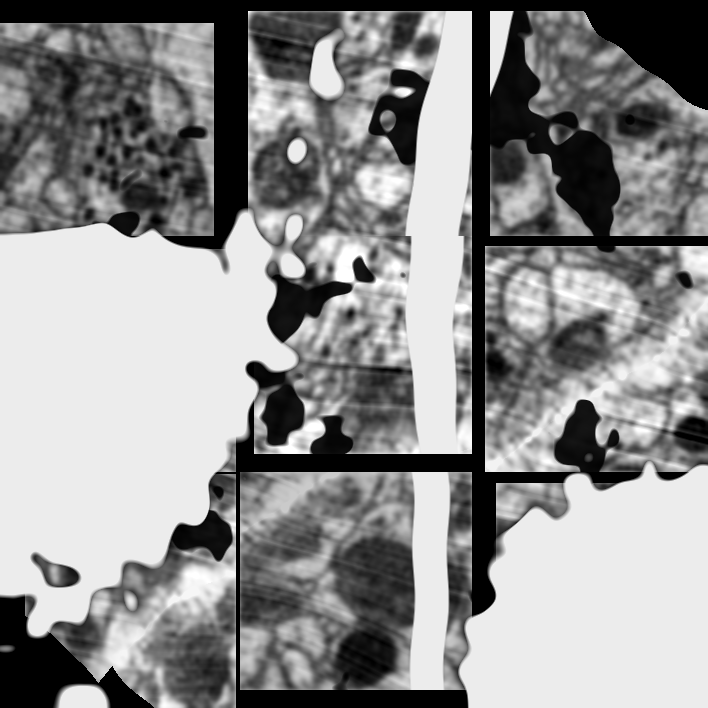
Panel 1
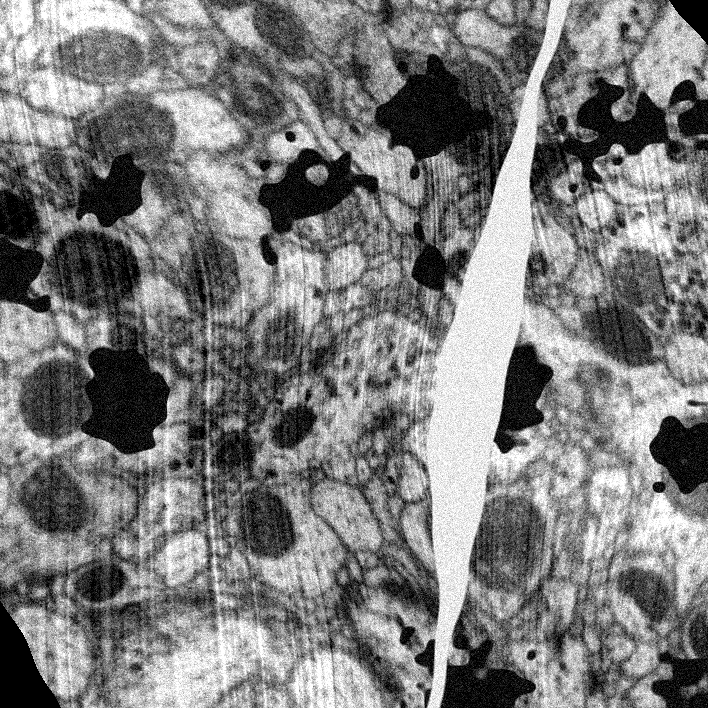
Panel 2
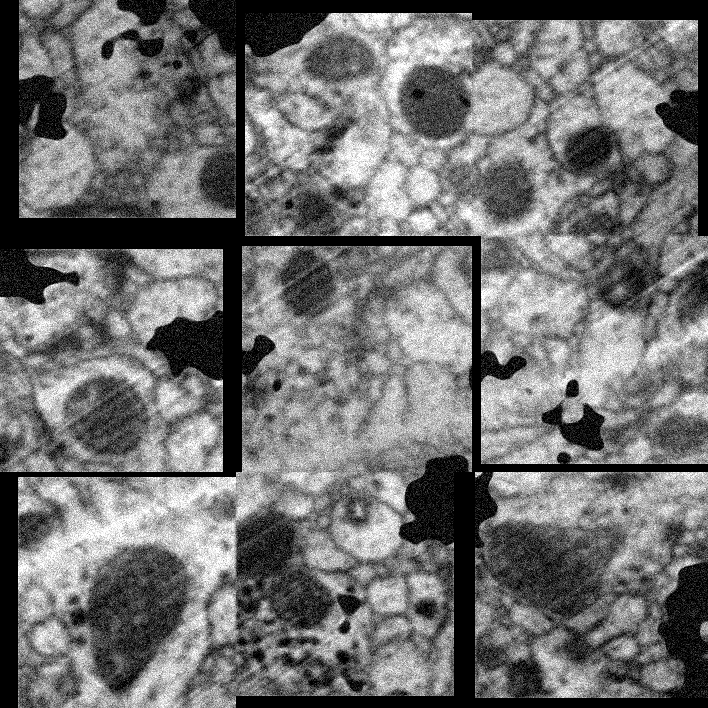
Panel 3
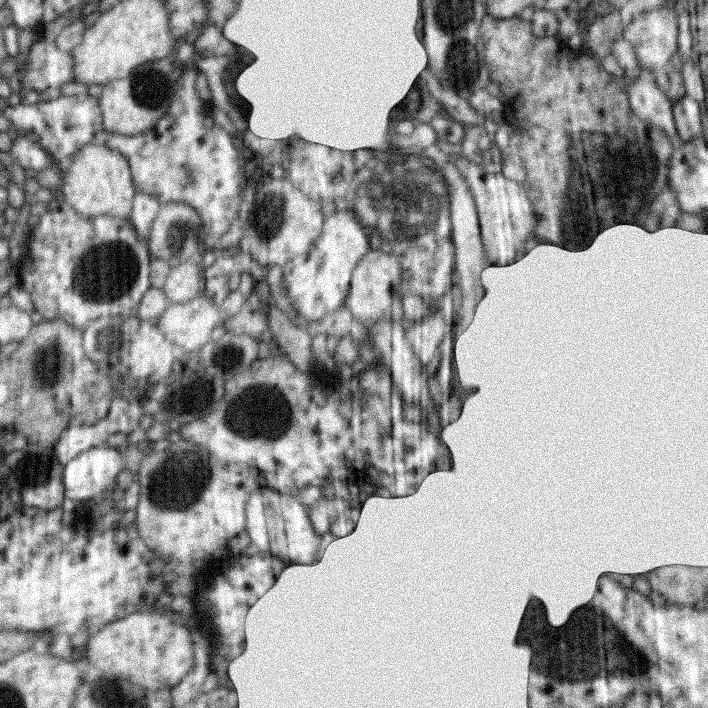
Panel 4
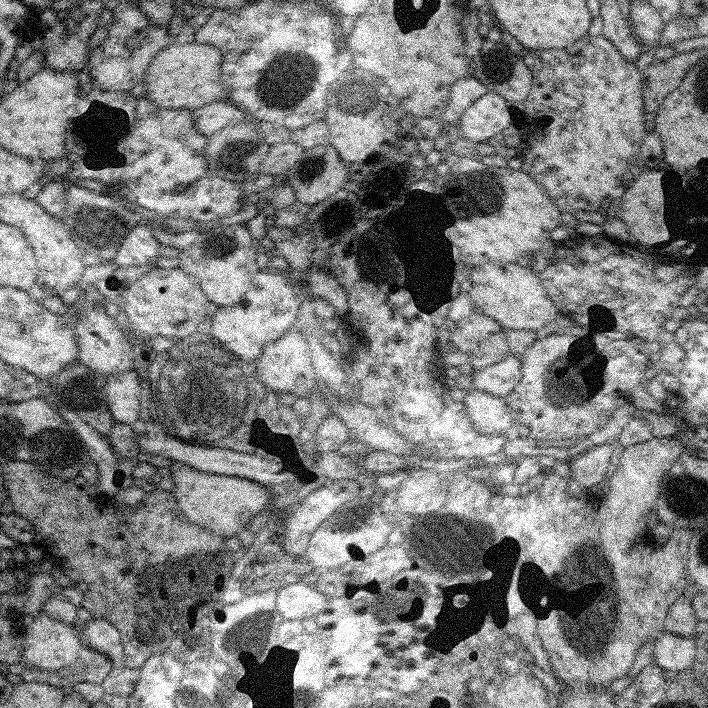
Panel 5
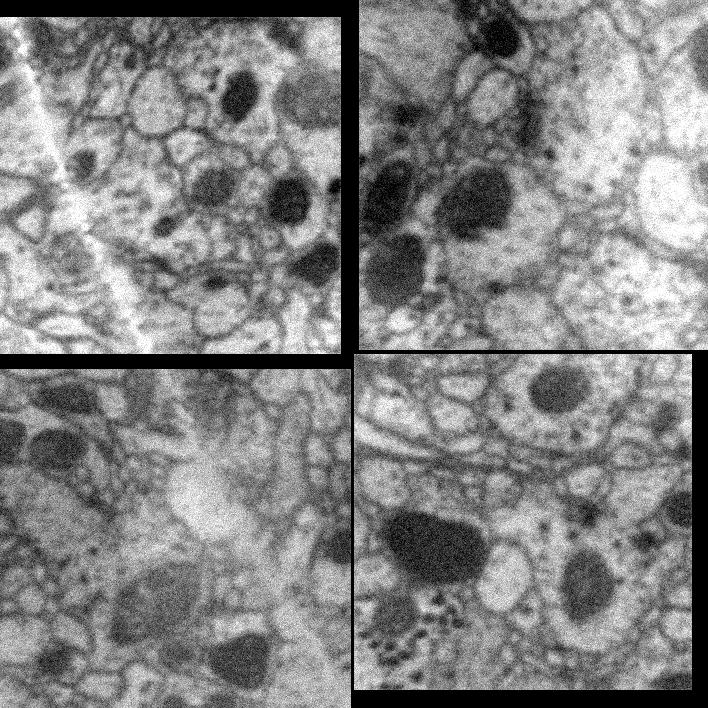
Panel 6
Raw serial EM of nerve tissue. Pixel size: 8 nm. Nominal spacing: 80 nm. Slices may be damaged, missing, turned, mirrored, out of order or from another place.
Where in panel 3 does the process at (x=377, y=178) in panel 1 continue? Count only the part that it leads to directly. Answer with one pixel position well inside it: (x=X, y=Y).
(x=187, y=446)

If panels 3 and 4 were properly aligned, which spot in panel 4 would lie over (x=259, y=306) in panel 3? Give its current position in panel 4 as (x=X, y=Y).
(x=281, y=464)

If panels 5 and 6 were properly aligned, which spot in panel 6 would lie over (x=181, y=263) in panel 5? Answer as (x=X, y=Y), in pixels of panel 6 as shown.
(x=170, y=300)

